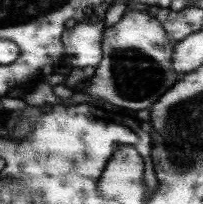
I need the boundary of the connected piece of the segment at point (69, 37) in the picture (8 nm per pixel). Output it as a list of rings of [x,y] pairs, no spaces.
[[[88,17],[91,21],[79,21],[71,30],[64,30],[65,63],[72,69],[97,67],[103,58],[105,21]]]

